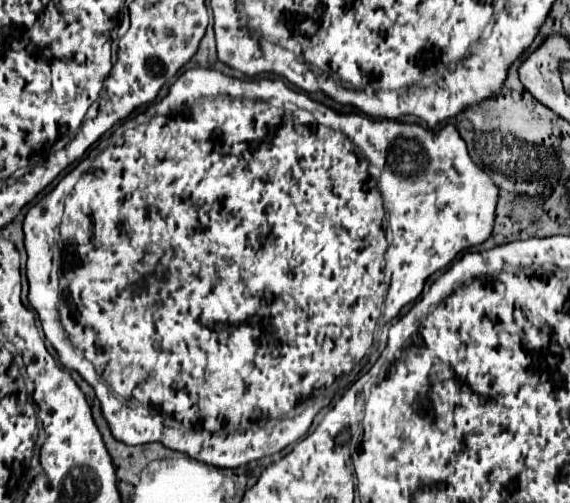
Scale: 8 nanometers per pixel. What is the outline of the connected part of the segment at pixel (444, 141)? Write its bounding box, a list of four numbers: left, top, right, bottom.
[24,68,498,468]

